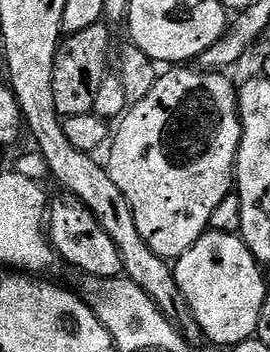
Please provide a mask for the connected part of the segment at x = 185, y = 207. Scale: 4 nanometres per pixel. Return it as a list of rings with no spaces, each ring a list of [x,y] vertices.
[[[173,67],[170,69],[173,69],[170,73],[162,72],[157,78],[155,87],[151,87],[151,92],[139,103],[132,105],[125,116],[120,118],[118,125],[121,126],[118,129],[116,126],[111,137],[111,144],[107,149],[107,154],[109,153],[107,168],[111,179],[115,179],[115,187],[119,187],[119,191],[123,191],[123,195],[127,195],[127,203],[131,203],[131,211],[135,215],[135,227],[139,227],[139,235],[143,235],[143,239],[147,239],[147,247],[151,247],[151,251],[155,251],[155,255],[166,259],[176,259],[182,257],[206,233],[212,223],[215,209],[234,188],[237,152],[241,142],[241,116],[237,110],[238,86],[232,85],[225,73],[202,73],[196,67]]]

